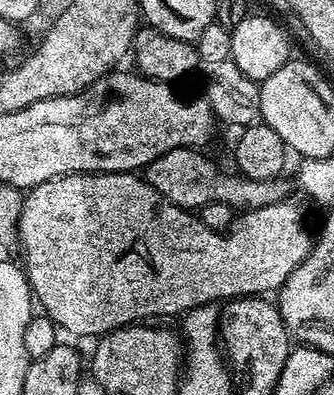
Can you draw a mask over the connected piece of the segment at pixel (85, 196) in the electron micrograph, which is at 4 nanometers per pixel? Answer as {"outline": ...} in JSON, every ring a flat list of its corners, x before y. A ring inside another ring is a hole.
{"outline":[[102,171,99,173,81,173,79,175,59,175,45,183,39,183,25,194,24,204,20,210,20,218,16,221,20,247,24,250,22,270,28,276,28,286,31,287,39,310,47,315,61,332,69,331,72,335,92,335,99,337,116,331,119,327,139,324,141,321,152,321,155,315,183,316,196,307,206,307,219,301,231,301,241,297,264,297,272,291,279,292,280,286,306,261,314,242,313,232,308,232,304,224,304,215,289,201,262,205,253,211,245,210,244,215,235,220,226,233,210,229,200,220,199,214,193,213,187,207,179,207,162,197,149,185,147,178,127,171]]}

